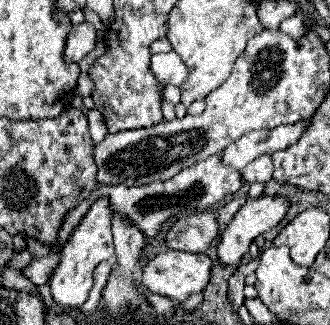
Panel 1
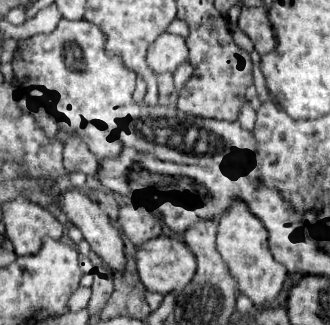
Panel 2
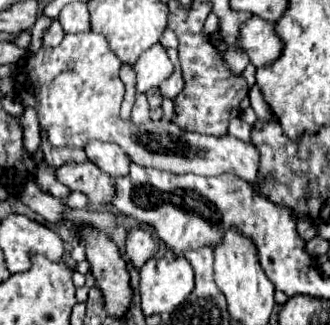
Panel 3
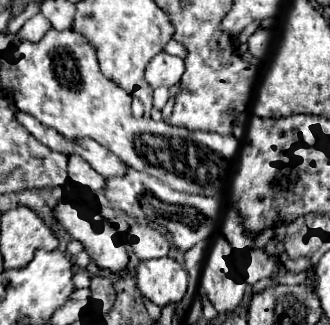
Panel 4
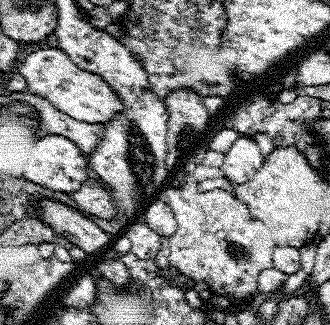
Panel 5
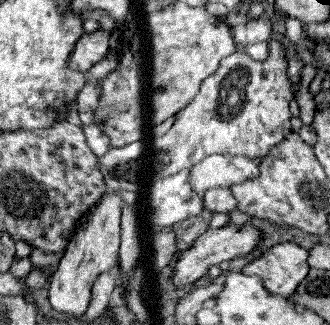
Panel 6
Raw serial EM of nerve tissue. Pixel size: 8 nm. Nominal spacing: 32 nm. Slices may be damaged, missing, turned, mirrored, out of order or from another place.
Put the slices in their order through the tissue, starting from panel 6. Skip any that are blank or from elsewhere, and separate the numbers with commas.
6, 1, 4, 2, 5, 3

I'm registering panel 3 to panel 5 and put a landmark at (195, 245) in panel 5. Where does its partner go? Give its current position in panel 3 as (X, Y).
(69, 114)

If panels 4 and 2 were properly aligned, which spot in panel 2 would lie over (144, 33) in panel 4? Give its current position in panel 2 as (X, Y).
(147, 18)

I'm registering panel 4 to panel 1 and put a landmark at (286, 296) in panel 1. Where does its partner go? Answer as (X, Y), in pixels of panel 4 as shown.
(26, 302)

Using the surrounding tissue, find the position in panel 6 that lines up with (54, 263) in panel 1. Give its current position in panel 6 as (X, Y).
(54, 270)

